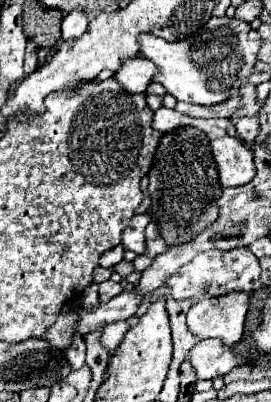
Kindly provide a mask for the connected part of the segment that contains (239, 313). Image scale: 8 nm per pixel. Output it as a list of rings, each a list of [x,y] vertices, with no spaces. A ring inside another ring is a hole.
[[[248,292],[204,298],[190,308],[188,328],[196,338],[222,338],[226,346],[234,346],[242,338],[248,304]]]

